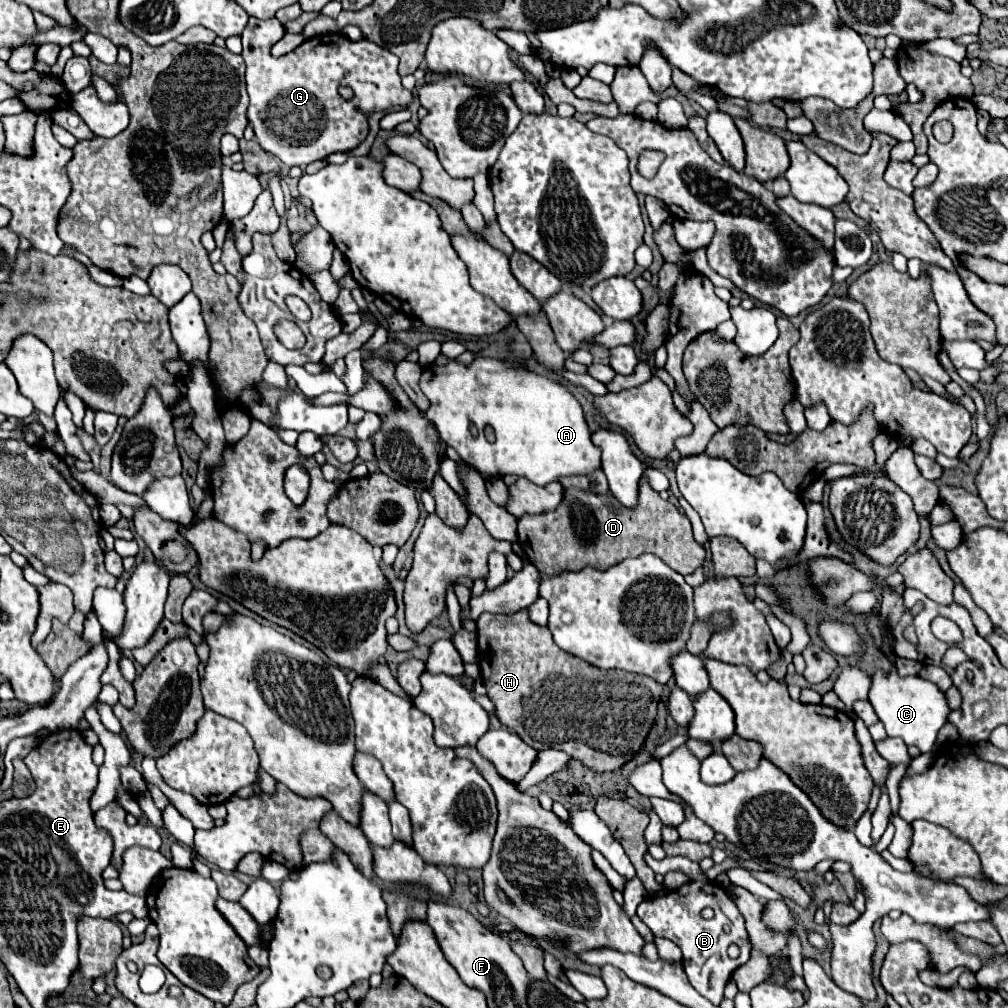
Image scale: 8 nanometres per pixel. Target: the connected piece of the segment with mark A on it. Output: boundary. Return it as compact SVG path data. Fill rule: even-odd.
M478 357L470 365L460 365L452 361L444 367L440 365L424 367L420 389L430 399L430 409L426 411L428 413L426 419L436 425L446 445L454 447L458 455L482 475L488 477L516 475L516 477L526 477L536 485L548 485L562 477L592 475L594 471L600 469L600 449L592 443L592 431L584 419L584 411L580 403L564 385L544 375L538 375L528 369L516 371L514 367L508 367L498 359ZM471 422L478 429L478 437L472 437ZM486 423L494 427L496 433L494 441L486 441L484 437Z

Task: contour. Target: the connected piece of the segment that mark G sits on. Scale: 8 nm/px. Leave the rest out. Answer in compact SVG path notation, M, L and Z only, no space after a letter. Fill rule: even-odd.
M250 19L242 31L242 57L246 63L246 77L248 77L248 119L254 127L258 143L262 149L276 155L288 167L306 167L312 161L326 159L336 151L352 151L362 143L362 137L368 135L368 113L376 111L376 105L400 105L406 101L404 97L414 97L412 91L404 89L400 83L400 75L396 71L398 59L388 49L368 41L350 41L346 35L340 33L326 33L304 41L292 52L272 57L272 45L282 39L284 27L282 23L272 19ZM350 87L354 91L352 99L344 99L338 89Z

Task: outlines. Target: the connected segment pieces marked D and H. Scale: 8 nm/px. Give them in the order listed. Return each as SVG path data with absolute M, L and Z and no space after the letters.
M644 479L640 481L640 503L636 509L626 509L612 495L596 495L574 487L566 489L564 501L556 511L518 519L518 543L528 561L544 575L560 575L584 567L610 569L628 557L644 553L658 555L668 567L690 575L706 557L704 547L692 537L688 517L670 501L660 499Z
M520 609L512 615L486 613L476 623L478 665L482 681L488 689L488 697L496 705L500 723L518 733L522 741L526 741L530 747L552 747L564 751L594 773L622 771L622 767L632 761L632 757L640 751L640 747L644 747L644 739L648 737L658 713L664 685L654 683L654 679L648 679L644 675L632 675L626 671L600 671L598 667L584 663L584 659L576 659L574 655L560 651L560 647L556 647L556 643L552 641L552 633L548 631L548 627L540 627L530 621L528 609Z

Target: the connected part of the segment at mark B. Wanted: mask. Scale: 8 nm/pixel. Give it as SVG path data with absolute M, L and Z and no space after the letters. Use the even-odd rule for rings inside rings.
M690 881L682 887L668 891L666 895L654 895L646 897L638 905L638 917L652 929L656 937L666 937L674 941L682 953L684 953L684 971L688 975L688 981L692 987L712 1001L714 1005L720 1005L724 999L724 985L730 979L732 971L740 965L744 965L750 959L750 939L744 927L744 917L738 911L738 907L732 903L728 893L720 887L716 881ZM710 907L714 911L714 919L702 919L702 909ZM730 943L740 947L740 955L732 959L728 955Z

